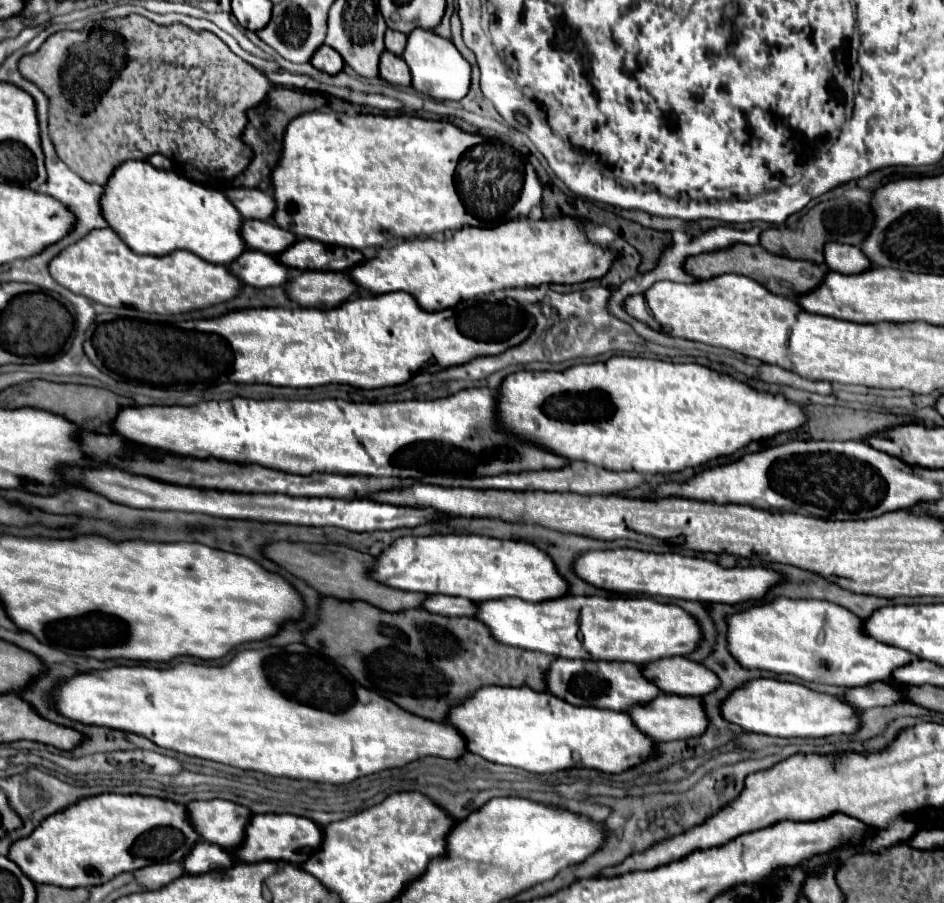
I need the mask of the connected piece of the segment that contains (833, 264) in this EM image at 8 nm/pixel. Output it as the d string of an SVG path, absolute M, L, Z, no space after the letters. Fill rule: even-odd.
M837 242L825 244L825 264L829 266L829 270L841 274L857 274L871 268L871 262L865 260L865 254L859 246L847 246Z

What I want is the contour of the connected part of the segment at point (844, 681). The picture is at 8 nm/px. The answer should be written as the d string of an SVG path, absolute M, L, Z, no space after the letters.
M789 600L773 602L737 612L729 618L729 650L745 668L767 670L775 674L791 674L805 682L859 688L891 674L917 660L911 652L893 648L873 640L863 630L863 620L845 612L839 604L821 600Z

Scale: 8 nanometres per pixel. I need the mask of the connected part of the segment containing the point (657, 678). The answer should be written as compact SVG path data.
M661 658L645 666L645 678L655 682L659 689L664 693L673 693L681 696L705 696L721 686L721 680L713 670L707 666L687 660L687 658Z

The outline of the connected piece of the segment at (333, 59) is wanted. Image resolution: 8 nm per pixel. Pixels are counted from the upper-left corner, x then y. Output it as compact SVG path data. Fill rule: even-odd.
M321 46L321 48L313 54L311 64L313 64L317 70L327 72L327 74L331 74L331 76L343 72L343 60L341 60L341 56L339 56L333 48L329 48L329 46Z

